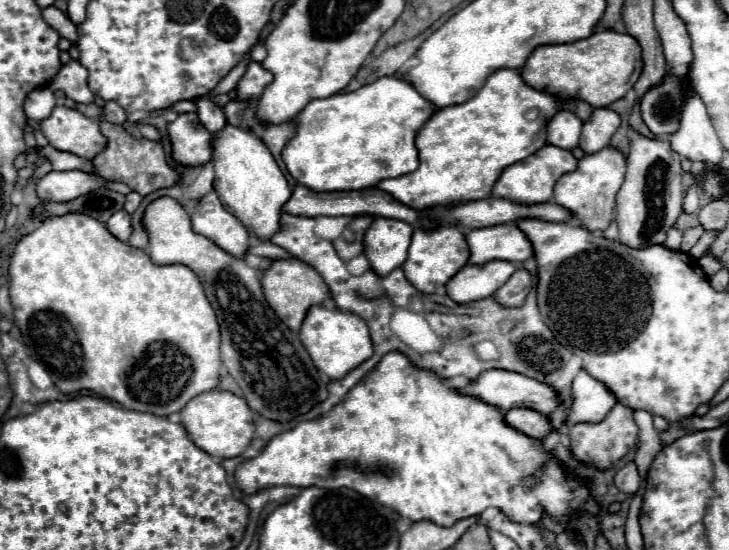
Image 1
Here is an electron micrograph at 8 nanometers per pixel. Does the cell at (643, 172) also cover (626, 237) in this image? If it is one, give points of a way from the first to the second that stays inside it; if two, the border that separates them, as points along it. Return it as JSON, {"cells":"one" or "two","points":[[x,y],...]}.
{"cells":"one","points":[[630,203]]}

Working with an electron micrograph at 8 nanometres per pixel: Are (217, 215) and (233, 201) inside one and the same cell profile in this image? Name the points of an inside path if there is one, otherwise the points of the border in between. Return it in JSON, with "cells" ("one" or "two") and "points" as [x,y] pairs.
{"cells":"two","points":[[214,190],[218,194],[224,209],[232,213],[248,229],[253,239]]}

